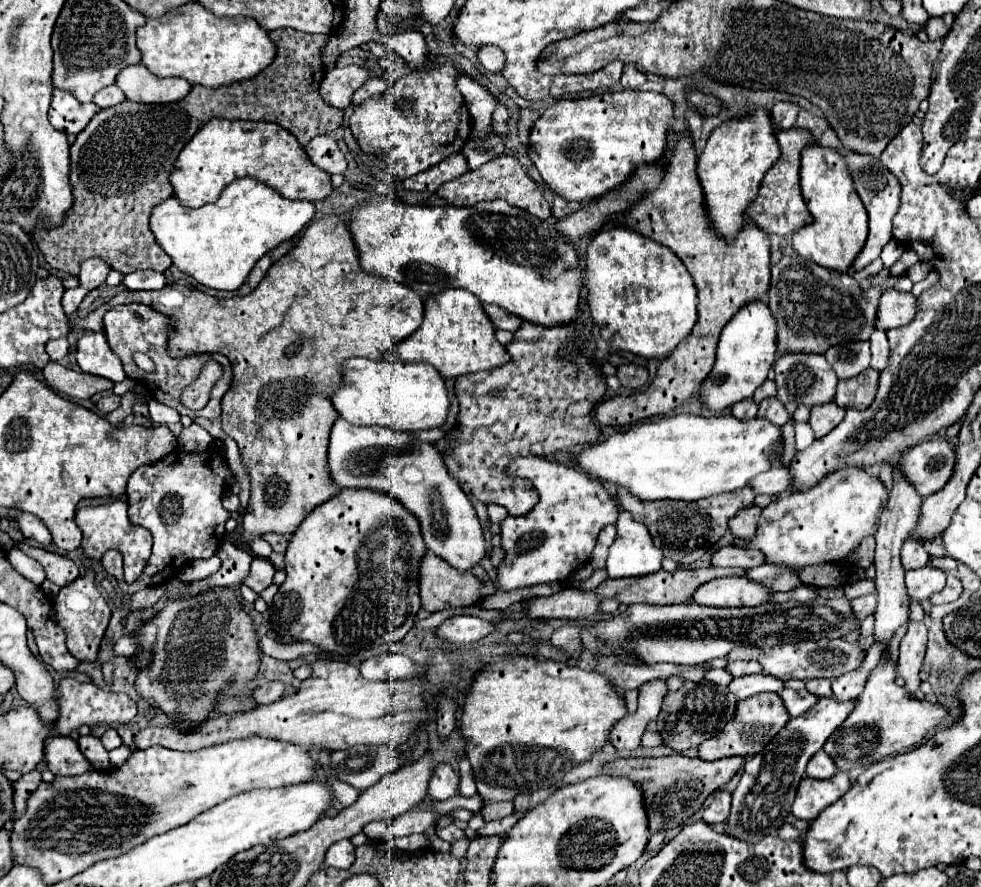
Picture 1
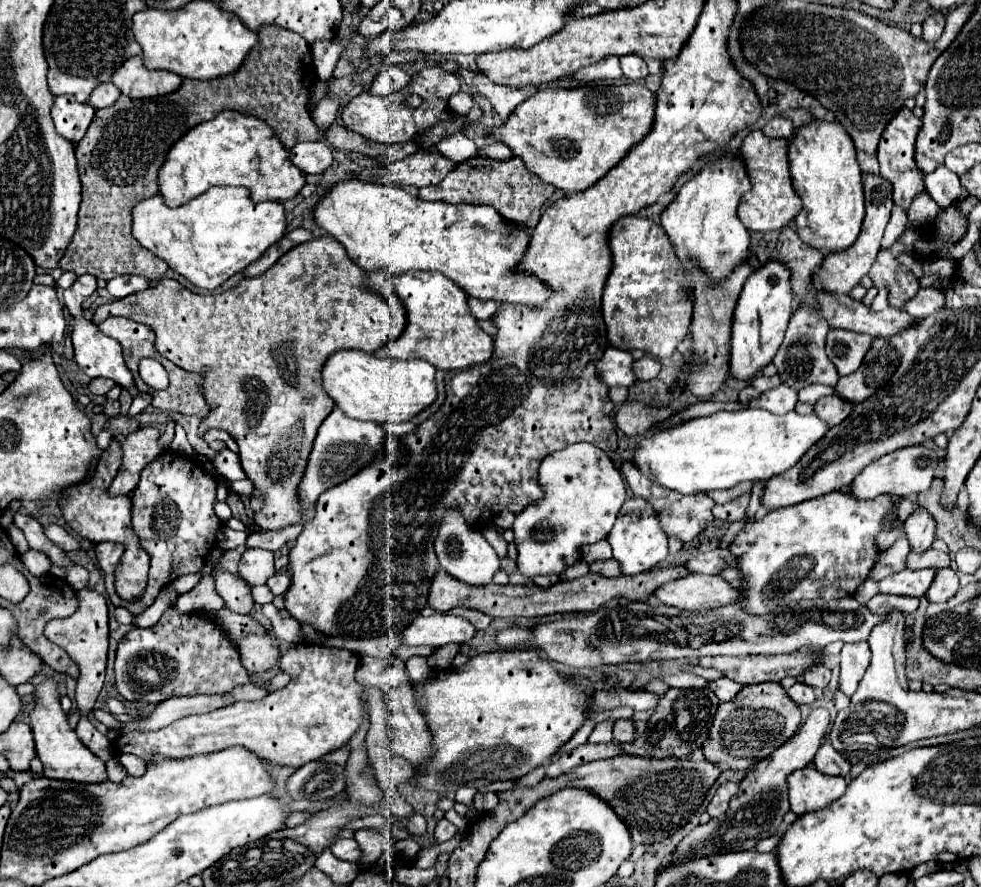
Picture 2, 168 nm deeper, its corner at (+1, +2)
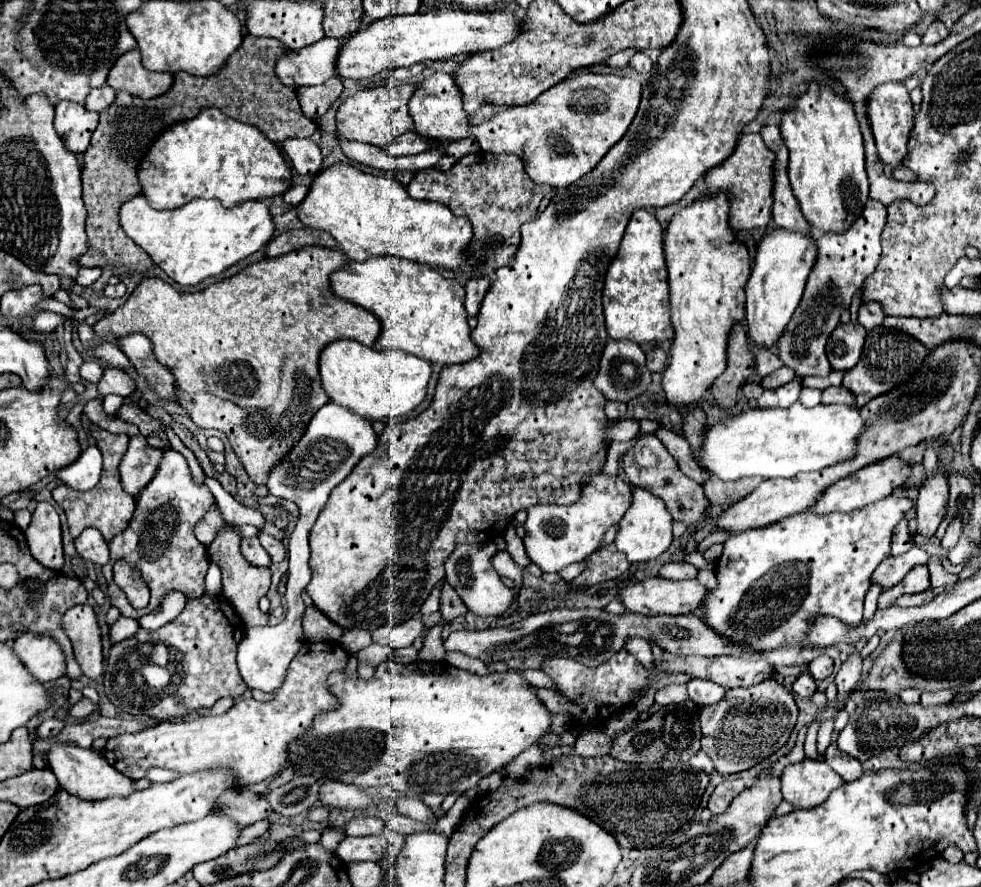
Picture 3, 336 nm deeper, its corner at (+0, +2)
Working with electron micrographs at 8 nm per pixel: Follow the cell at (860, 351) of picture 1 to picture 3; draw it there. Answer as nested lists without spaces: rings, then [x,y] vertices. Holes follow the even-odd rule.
[[[841,323],[827,341],[827,357],[835,371],[849,371],[861,357],[867,331],[859,323]]]

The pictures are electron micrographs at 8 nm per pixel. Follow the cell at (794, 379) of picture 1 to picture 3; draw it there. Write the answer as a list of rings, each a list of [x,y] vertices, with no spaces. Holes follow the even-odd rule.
[[[869,199],[863,213],[851,225],[851,229],[847,229],[843,235],[825,233],[817,241],[819,257],[807,279],[805,295],[777,345],[779,359],[783,361],[785,367],[791,367],[795,371],[795,377],[799,379],[807,375],[827,377],[831,373],[831,365],[827,363],[827,355],[825,355],[825,343],[831,331],[839,325],[841,311],[851,305],[855,291],[863,287],[863,281],[867,279],[867,275],[875,271],[879,263],[879,255],[881,255],[879,235],[883,231],[885,217],[887,217],[887,207],[883,203]]]

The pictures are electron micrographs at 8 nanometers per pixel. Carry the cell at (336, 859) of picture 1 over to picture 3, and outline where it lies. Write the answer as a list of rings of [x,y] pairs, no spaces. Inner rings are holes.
[[[345,837],[339,843],[335,855],[343,863],[353,863],[353,861],[383,863],[385,861],[385,849],[379,837]]]

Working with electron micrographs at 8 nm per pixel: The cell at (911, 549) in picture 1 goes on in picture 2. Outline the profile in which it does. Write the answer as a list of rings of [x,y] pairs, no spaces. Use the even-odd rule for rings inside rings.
[[[918,507],[906,521],[904,521],[904,533],[912,545],[912,551],[924,553],[930,549],[934,537],[936,537],[936,521],[928,513],[928,509]]]

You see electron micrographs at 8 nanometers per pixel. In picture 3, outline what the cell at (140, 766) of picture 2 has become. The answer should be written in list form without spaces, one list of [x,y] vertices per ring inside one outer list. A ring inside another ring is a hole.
[[[151,769],[151,771],[147,771],[147,775],[145,775],[151,783],[155,781],[155,783],[165,783],[165,781],[171,781],[171,779],[175,779],[175,777],[179,777],[177,773],[173,773],[173,771],[165,771],[165,769]]]

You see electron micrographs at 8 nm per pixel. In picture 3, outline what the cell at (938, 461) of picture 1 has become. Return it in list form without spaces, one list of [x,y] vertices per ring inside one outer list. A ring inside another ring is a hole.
[[[893,455],[893,457],[887,457],[887,459],[875,461],[871,465],[865,465],[859,471],[851,473],[849,477],[839,479],[831,487],[827,487],[827,491],[817,499],[817,505],[813,507],[813,511],[821,513],[821,515],[833,513],[833,511],[851,513],[851,511],[861,509],[861,507],[865,507],[869,503],[875,503],[875,501],[879,501],[883,497],[889,497],[893,489],[907,485],[907,479],[911,477],[911,469],[913,469],[913,465],[909,461],[905,461],[903,457],[899,457],[899,455]]]

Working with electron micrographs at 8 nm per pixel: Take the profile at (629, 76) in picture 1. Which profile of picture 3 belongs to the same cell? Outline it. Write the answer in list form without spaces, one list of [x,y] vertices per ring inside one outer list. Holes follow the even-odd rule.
[[[637,51],[633,57],[631,57],[631,61],[629,61],[629,67],[631,69],[635,69],[637,73],[647,73],[649,69],[651,69],[651,59],[643,53],[643,51]]]

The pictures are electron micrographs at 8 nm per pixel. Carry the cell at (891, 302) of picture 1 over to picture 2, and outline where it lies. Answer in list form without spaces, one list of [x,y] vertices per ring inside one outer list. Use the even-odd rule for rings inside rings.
[[[922,287],[918,291],[918,295],[914,299],[910,299],[910,303],[906,303],[906,311],[908,315],[916,317],[916,319],[924,319],[928,315],[934,315],[936,311],[944,309],[946,299],[944,299],[944,291],[936,289],[936,287]]]

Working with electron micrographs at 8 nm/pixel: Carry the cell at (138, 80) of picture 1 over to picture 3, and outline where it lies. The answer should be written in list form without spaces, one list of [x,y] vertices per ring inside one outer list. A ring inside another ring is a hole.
[[[137,49],[119,57],[107,77],[107,85],[115,91],[127,91],[141,99],[163,95],[173,83],[171,73],[155,73],[141,65],[141,53]]]

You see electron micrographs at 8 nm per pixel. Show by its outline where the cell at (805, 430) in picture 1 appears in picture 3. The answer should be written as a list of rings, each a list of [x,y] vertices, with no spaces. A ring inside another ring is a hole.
[[[803,389],[799,395],[799,403],[803,407],[815,407],[821,403],[821,391],[817,389]]]

